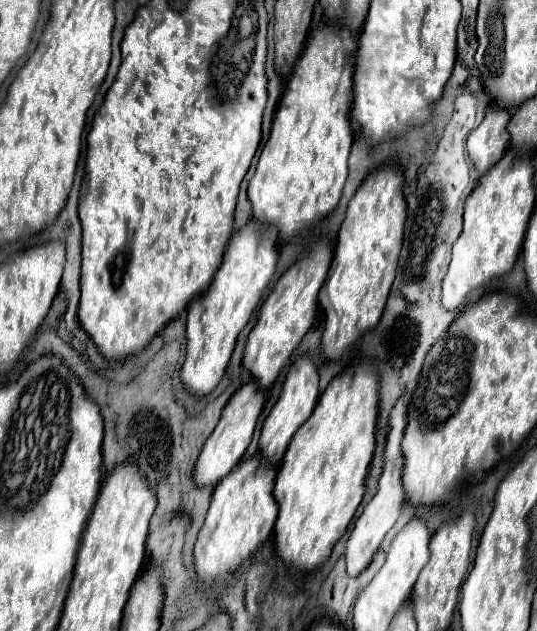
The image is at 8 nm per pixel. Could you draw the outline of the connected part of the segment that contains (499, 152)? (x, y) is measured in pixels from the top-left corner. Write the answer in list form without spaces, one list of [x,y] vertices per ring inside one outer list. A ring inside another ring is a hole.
[[[490,105],[484,115],[484,121],[470,133],[468,153],[480,173],[486,173],[506,153],[510,139],[506,131],[508,121],[510,121],[508,109]]]

